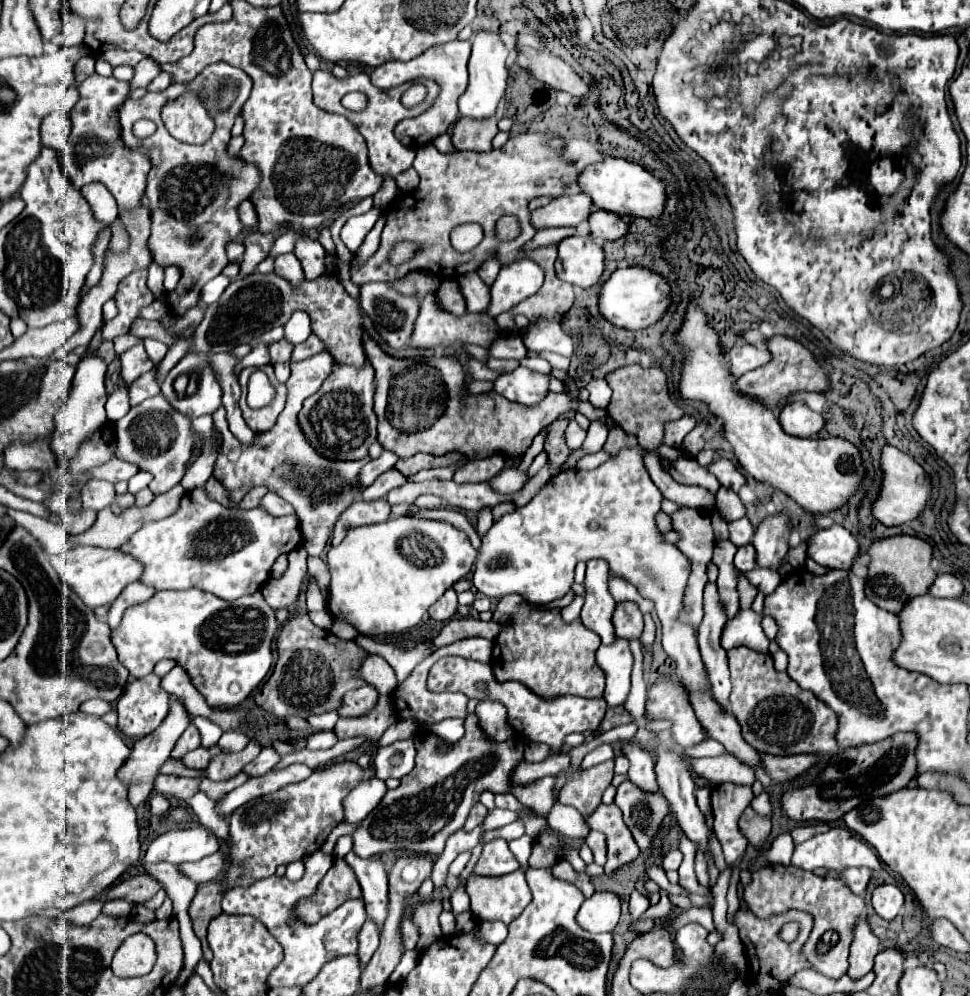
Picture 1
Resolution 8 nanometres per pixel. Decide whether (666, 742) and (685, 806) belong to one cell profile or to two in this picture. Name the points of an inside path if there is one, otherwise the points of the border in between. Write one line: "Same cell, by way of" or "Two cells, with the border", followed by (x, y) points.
Same cell, by way of (670, 767), (677, 799)

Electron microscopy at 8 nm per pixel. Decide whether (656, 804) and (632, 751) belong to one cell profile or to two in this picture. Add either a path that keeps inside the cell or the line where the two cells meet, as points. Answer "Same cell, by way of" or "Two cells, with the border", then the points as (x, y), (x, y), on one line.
Two cells, with the border (628, 779), (633, 784), (635, 784), (635, 786), (638, 786), (638, 789), (644, 790), (646, 793), (658, 793)

